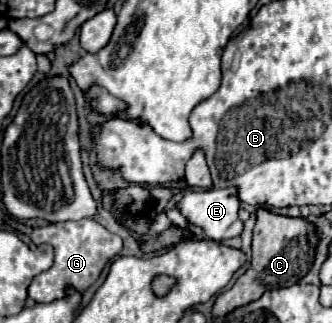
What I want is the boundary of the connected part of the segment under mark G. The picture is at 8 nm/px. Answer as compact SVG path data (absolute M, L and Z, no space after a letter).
M91 218L69 220L69 222L53 222L43 228L35 228L31 234L33 242L47 242L55 248L55 264L33 278L29 286L29 298L35 302L53 302L65 296L65 284L73 284L79 292L87 290L103 272L105 264L111 262L123 248L123 240L117 234L111 234L99 222Z

